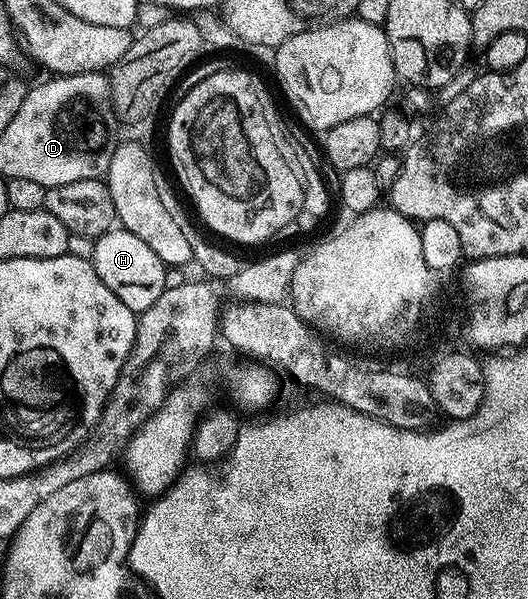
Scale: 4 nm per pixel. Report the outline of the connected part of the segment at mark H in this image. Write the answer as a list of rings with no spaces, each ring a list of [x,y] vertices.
[[[112,228],[100,238],[94,239],[93,246],[95,251],[89,254],[89,261],[95,265],[97,276],[105,284],[105,288],[109,288],[109,292],[113,292],[113,296],[117,296],[117,300],[121,300],[125,308],[142,312],[149,308],[168,287],[168,267],[164,266],[157,252],[153,252],[153,248],[145,244],[145,240],[133,236],[133,232]]]

